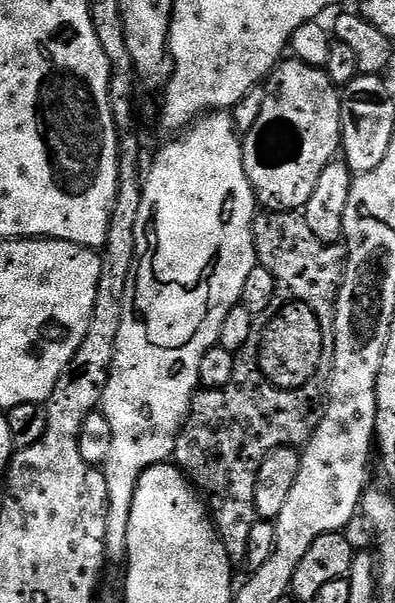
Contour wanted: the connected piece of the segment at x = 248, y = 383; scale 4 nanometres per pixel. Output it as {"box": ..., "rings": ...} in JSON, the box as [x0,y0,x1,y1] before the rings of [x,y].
{"box":[175,320,321,564],"rings":[[[259,320],[254,321],[247,344],[237,354],[233,382],[223,390],[201,388],[193,395],[175,451],[176,465],[185,471],[189,481],[198,491],[213,497],[213,525],[234,564],[244,563],[251,528],[259,521],[255,508],[259,464],[280,446],[304,447],[321,423],[317,414],[301,414],[303,410],[295,406],[293,394],[289,396],[263,384],[261,370],[255,368],[255,356],[259,354],[255,352],[256,328],[259,328]]]}

